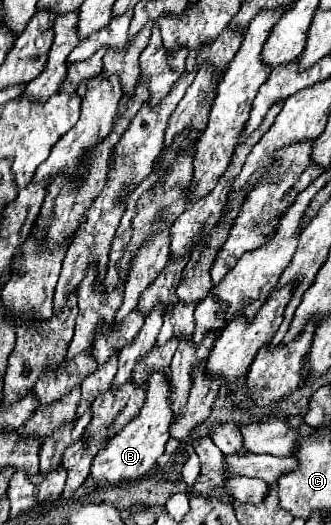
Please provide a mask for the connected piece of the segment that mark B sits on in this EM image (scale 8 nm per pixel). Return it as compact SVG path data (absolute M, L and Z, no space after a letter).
M155 372L147 380L147 398L139 414L129 424L125 424L117 432L117 436L107 440L105 446L99 450L97 458L93 460L91 478L99 486L137 480L155 466L157 458L165 452L165 442L169 440L169 424L173 420L173 408L169 396L171 396L171 380L165 374Z

